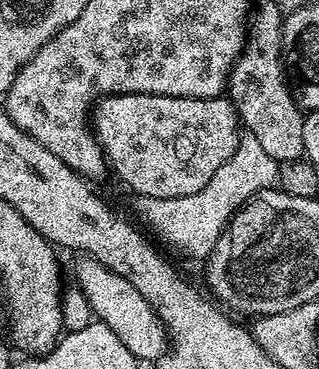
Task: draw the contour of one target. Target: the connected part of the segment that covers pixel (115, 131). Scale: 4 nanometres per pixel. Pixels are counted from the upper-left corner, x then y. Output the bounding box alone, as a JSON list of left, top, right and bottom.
[92,95,240,197]

